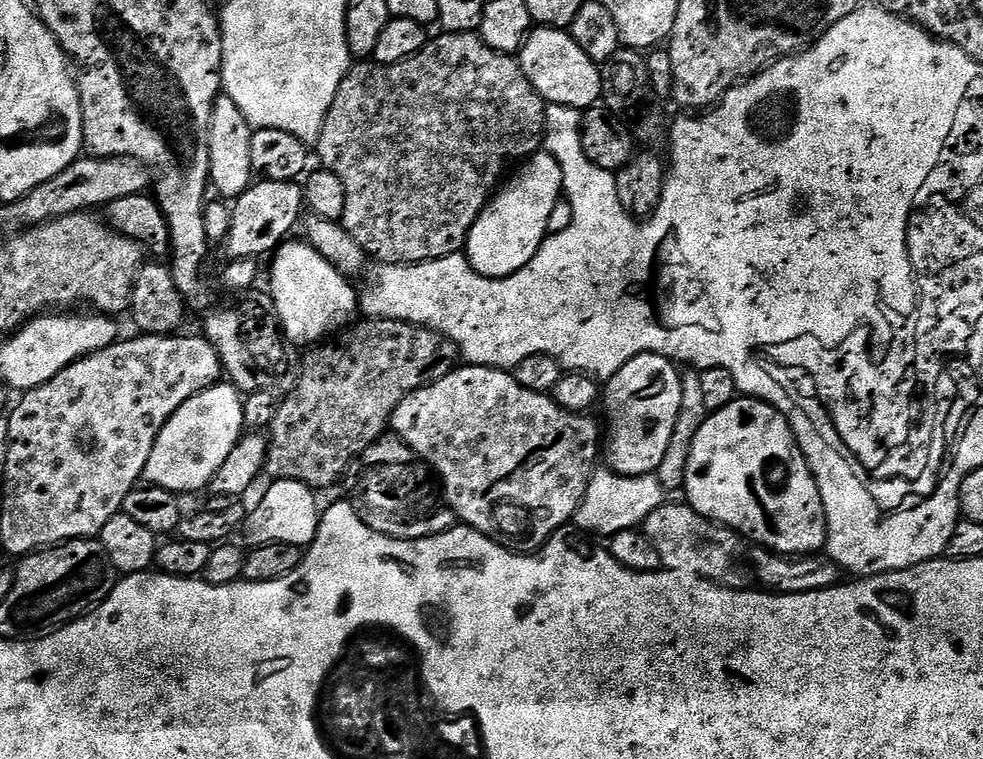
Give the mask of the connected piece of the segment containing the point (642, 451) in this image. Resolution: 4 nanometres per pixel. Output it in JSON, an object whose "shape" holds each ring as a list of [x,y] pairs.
{"shape":[[[647,352],[626,362],[607,381],[602,392],[602,408],[604,404],[608,411],[606,464],[619,476],[646,476],[655,473],[662,462],[666,446],[670,446],[670,434],[674,434],[674,422],[678,422],[678,406],[682,406],[680,377],[673,361]]]}

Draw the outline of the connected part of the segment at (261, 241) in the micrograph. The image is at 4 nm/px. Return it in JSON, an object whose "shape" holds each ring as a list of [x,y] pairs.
{"shape":[[[257,179],[241,196],[235,197],[231,205],[232,221],[227,239],[222,247],[229,261],[256,260],[260,256],[267,257],[275,253],[281,244],[289,239],[292,227],[299,225],[302,220],[300,211],[305,211],[304,189],[299,183],[287,180]]]}

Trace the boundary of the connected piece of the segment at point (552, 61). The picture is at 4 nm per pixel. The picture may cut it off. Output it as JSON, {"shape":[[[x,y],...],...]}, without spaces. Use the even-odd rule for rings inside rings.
{"shape":[[[533,27],[518,53],[520,65],[528,81],[548,104],[561,104],[587,110],[601,99],[600,68],[589,58],[586,50],[574,42],[571,31],[559,28]]]}

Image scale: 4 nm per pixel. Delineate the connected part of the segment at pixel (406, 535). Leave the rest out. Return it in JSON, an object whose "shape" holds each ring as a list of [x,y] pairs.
{"shape":[[[423,462],[406,466],[378,466],[367,469],[356,488],[354,507],[358,518],[383,536],[414,540],[435,536],[457,523],[456,512],[444,498],[441,485],[431,468]]]}

